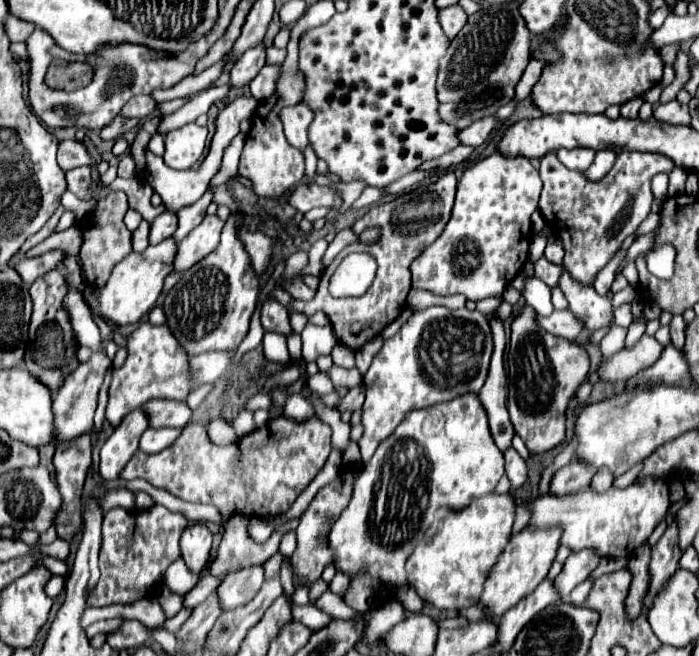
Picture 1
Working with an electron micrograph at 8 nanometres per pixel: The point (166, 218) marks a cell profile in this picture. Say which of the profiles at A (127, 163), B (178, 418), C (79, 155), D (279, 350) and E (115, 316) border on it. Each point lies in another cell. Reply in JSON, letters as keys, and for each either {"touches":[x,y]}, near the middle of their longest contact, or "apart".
{"A":"apart","B":"apart","C":"apart","D":"apart","E":{"touches":[160,242]}}

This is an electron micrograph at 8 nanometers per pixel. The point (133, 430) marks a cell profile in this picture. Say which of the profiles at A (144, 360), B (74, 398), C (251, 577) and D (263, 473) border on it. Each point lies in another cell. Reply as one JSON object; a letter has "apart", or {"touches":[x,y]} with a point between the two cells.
{"A":{"touches":[126,414]},"B":"apart","C":"apart","D":{"touches":[127,462]}}

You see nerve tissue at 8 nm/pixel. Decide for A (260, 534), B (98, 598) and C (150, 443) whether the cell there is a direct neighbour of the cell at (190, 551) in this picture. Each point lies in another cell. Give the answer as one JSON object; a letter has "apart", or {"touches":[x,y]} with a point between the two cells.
{"A":"apart","B":{"touches":[179,539]},"C":"apart"}

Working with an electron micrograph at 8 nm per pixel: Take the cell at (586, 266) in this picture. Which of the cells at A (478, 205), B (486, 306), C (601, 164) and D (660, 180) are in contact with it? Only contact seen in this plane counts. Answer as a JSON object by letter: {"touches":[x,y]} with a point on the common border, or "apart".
{"A":{"touches":[541,189]},"B":"apart","C":{"touches":[604,176]},"D":{"touches":[651,179]}}

